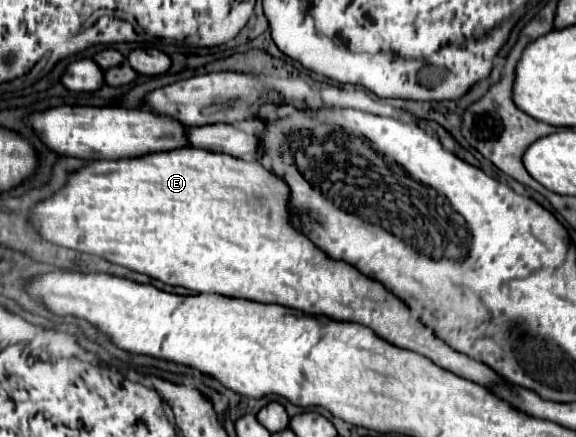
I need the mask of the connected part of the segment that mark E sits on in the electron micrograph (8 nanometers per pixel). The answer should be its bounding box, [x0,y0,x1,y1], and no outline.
[30,147,506,389]

